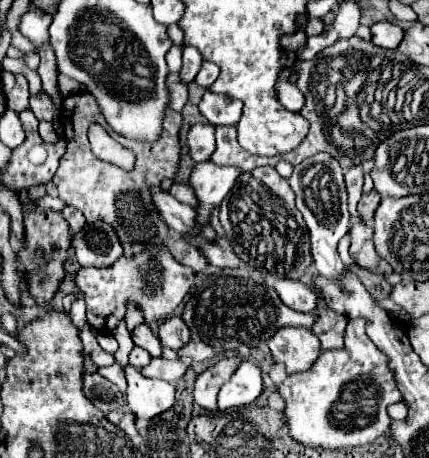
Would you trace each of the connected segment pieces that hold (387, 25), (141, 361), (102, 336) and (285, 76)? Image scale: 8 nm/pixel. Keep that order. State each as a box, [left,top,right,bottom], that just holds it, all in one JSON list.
[[370,22,402,50],[130,346,152,368],[98,332,118,352],[278,70,304,110]]

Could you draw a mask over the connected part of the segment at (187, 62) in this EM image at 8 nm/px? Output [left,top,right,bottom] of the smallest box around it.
[180,46,202,84]

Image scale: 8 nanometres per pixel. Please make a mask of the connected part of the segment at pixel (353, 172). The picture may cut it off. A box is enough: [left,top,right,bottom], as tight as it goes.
[346,166,364,216]

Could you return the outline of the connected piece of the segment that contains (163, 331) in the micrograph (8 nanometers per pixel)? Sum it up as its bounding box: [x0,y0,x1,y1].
[158,316,190,350]

